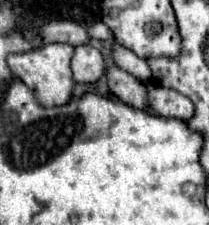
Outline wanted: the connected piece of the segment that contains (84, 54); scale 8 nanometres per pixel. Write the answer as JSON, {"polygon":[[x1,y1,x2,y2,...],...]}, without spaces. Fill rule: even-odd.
{"polygon":[[80,45,74,49,72,73,76,83,94,83,106,71,104,55,92,45]]}

